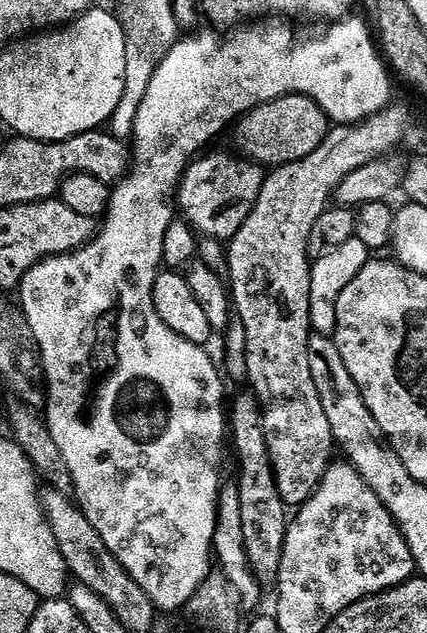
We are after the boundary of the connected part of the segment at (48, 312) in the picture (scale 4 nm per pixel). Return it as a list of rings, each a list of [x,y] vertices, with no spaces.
[[[348,17],[348,18],[346,18],[346,19],[341,19],[341,20],[338,20],[338,21],[335,21],[335,22],[332,22],[332,23],[331,23],[331,24],[330,24],[330,26],[328,26],[328,27],[331,27],[331,28],[329,28],[329,29],[328,29],[328,31],[323,31],[323,32],[321,32],[321,33],[320,33],[320,35],[315,35],[315,36],[313,36],[313,37],[312,37],[312,39],[303,39],[303,40],[301,40],[301,41],[300,41],[300,43],[295,43],[295,35],[294,35],[294,33],[293,33],[293,32],[291,32],[291,31],[290,31],[290,29],[289,29],[289,28],[287,28],[287,27],[286,27],[286,25],[285,25],[285,24],[283,24],[283,23],[286,23],[286,22],[283,22],[283,21],[255,21],[255,22],[252,22],[252,23],[251,23],[251,24],[250,24],[250,25],[243,25],[243,26],[240,26],[240,27],[239,27],[239,28],[238,28],[238,29],[231,29],[231,30],[228,30],[228,31],[227,31],[227,32],[226,32],[226,34],[224,34],[224,35],[227,35],[227,36],[225,36],[225,37],[224,37],[224,39],[218,39],[218,37],[217,37],[217,36],[215,36],[215,35],[214,35],[214,33],[215,33],[215,34],[216,34],[216,32],[215,32],[215,31],[214,31],[214,30],[211,30],[211,31],[212,31],[212,32],[211,32],[211,31],[203,31],[203,32],[201,32],[201,33],[200,33],[200,35],[191,35],[191,36],[189,36],[189,37],[188,37],[188,39],[185,39],[185,37],[183,37],[183,38],[180,38],[180,39],[179,39],[179,40],[178,40],[178,41],[177,41],[177,42],[176,42],[176,43],[174,43],[174,45],[173,45],[173,46],[171,46],[171,48],[170,48],[170,49],[169,49],[169,53],[168,53],[168,54],[167,54],[167,56],[166,56],[166,57],[165,57],[165,58],[164,58],[164,59],[163,59],[163,60],[162,60],[162,61],[160,61],[160,63],[159,63],[159,64],[158,64],[158,65],[157,65],[157,69],[156,69],[156,70],[155,70],[155,72],[154,72],[154,73],[153,73],[153,81],[149,81],[149,89],[145,89],[145,101],[141,101],[141,109],[137,109],[137,121],[136,121],[136,122],[135,122],[135,133],[134,133],[134,136],[133,136],[133,162],[132,162],[132,163],[131,163],[131,164],[130,164],[130,167],[129,167],[129,170],[128,170],[128,172],[127,172],[127,174],[126,174],[126,175],[124,175],[124,176],[123,176],[123,178],[122,178],[122,179],[120,179],[120,180],[119,180],[119,182],[118,182],[118,183],[116,183],[116,184],[114,184],[114,187],[113,187],[113,190],[112,190],[112,192],[111,192],[111,200],[110,200],[110,201],[109,201],[109,205],[108,205],[108,206],[107,206],[107,214],[106,214],[106,215],[104,215],[104,216],[102,216],[102,219],[101,219],[101,229],[100,229],[100,231],[98,231],[98,232],[97,232],[97,234],[95,234],[95,238],[93,238],[93,239],[90,239],[90,241],[89,241],[89,242],[87,242],[87,243],[86,243],[86,244],[85,244],[85,245],[84,245],[84,247],[83,247],[83,248],[81,248],[81,249],[80,249],[80,250],[79,250],[79,251],[73,251],[73,252],[71,252],[71,254],[69,254],[69,255],[55,255],[55,256],[54,256],[54,257],[52,257],[52,259],[43,259],[43,260],[42,260],[42,261],[41,261],[41,262],[40,262],[40,263],[38,263],[38,265],[36,265],[36,267],[34,267],[34,268],[33,268],[33,269],[29,269],[29,270],[28,270],[28,271],[26,271],[26,272],[25,272],[25,273],[24,273],[24,274],[23,274],[23,281],[22,281],[22,283],[20,283],[20,284],[19,284],[19,286],[18,286],[18,288],[17,288],[17,296],[18,296],[18,295],[19,295],[19,299],[20,299],[20,301],[21,301],[21,302],[23,302],[23,304],[21,304],[21,310],[22,310],[22,312],[23,312],[23,316],[24,316],[24,317],[25,317],[25,318],[26,318],[26,319],[27,319],[27,324],[28,324],[28,325],[29,325],[29,329],[30,329],[30,330],[31,330],[31,338],[32,338],[32,339],[34,339],[34,341],[35,341],[35,346],[36,346],[36,348],[37,348],[37,354],[38,354],[38,357],[39,357],[39,362],[40,362],[40,364],[41,364],[41,366],[42,366],[42,369],[43,369],[43,377],[44,377],[44,380],[45,380],[45,386],[46,386],[46,388],[47,388],[47,402],[46,402],[46,404],[45,404],[45,422],[46,422],[46,425],[47,425],[47,428],[48,428],[48,429],[49,429],[49,433],[50,433],[50,434],[51,434],[51,436],[52,436],[52,437],[53,437],[53,445],[57,445],[57,446],[59,446],[59,448],[61,448],[61,457],[65,457],[65,465],[69,465],[69,473],[70,473],[70,474],[71,474],[71,476],[72,476],[72,477],[73,477],[73,485],[74,485],[74,486],[75,486],[75,489],[74,489],[74,492],[73,492],[73,498],[74,498],[74,500],[75,500],[75,502],[76,502],[76,504],[77,504],[77,505],[78,505],[78,507],[79,507],[79,508],[80,508],[80,509],[81,509],[81,510],[83,510],[83,512],[84,512],[84,513],[85,513],[85,517],[86,517],[86,518],[87,518],[87,520],[88,520],[88,521],[89,521],[89,525],[93,525],[93,529],[97,529],[97,533],[101,533],[101,541],[105,541],[105,546],[106,546],[106,547],[108,547],[108,549],[109,549],[109,553],[113,553],[113,557],[117,557],[117,561],[121,561],[121,565],[125,565],[125,573],[129,573],[129,577],[133,577],[133,581],[137,581],[137,585],[141,585],[141,589],[145,589],[145,594],[146,594],[146,596],[148,596],[148,597],[149,597],[149,601],[153,601],[153,605],[154,605],[154,606],[155,606],[155,609],[156,609],[156,612],[159,612],[159,613],[163,613],[163,611],[179,611],[179,612],[182,612],[182,611],[183,611],[183,610],[184,610],[184,608],[186,608],[186,605],[187,605],[187,603],[188,603],[188,601],[190,601],[190,599],[191,599],[191,598],[192,598],[192,597],[193,597],[193,593],[197,593],[197,589],[198,589],[198,588],[199,588],[199,587],[200,587],[200,585],[202,585],[202,584],[203,584],[203,582],[205,582],[205,580],[206,580],[206,579],[207,579],[207,577],[208,577],[208,575],[210,575],[210,574],[211,574],[211,572],[212,572],[212,570],[213,570],[213,533],[214,533],[214,532],[215,532],[215,522],[216,522],[216,521],[217,521],[217,501],[218,501],[218,500],[219,500],[219,489],[220,489],[220,487],[222,487],[222,486],[223,486],[223,484],[224,484],[224,482],[225,482],[225,476],[223,476],[223,450],[225,450],[225,449],[226,449],[226,447],[227,447],[227,450],[228,450],[228,447],[229,447],[229,415],[228,415],[228,412],[227,412],[227,411],[226,411],[226,410],[225,410],[225,403],[224,403],[224,407],[223,407],[223,379],[224,379],[224,376],[223,376],[223,375],[222,375],[222,374],[221,374],[221,371],[220,371],[220,375],[221,375],[221,376],[219,376],[219,371],[218,371],[218,369],[217,369],[217,368],[215,368],[215,363],[214,363],[214,361],[213,361],[213,360],[211,360],[211,359],[210,359],[210,357],[209,357],[209,356],[207,356],[207,355],[206,355],[206,353],[205,353],[205,352],[203,352],[203,351],[206,351],[206,350],[204,350],[204,348],[203,348],[203,347],[202,347],[202,346],[200,346],[200,344],[197,344],[197,343],[190,343],[190,342],[189,342],[189,341],[185,341],[185,337],[181,337],[181,336],[180,336],[180,335],[178,335],[178,334],[177,334],[177,333],[173,333],[173,329],[169,329],[169,325],[165,325],[165,321],[161,321],[161,317],[157,317],[157,309],[156,309],[156,308],[155,308],[155,306],[154,306],[154,305],[153,305],[153,285],[154,285],[154,284],[155,284],[155,278],[156,278],[156,277],[157,277],[157,276],[159,276],[159,273],[160,273],[160,270],[161,270],[161,268],[162,268],[162,267],[163,267],[163,266],[164,266],[164,261],[163,261],[163,246],[164,246],[164,245],[165,245],[165,229],[169,229],[169,225],[170,225],[170,224],[171,224],[171,223],[172,223],[172,222],[173,222],[173,215],[171,215],[171,207],[170,207],[170,205],[169,205],[169,204],[167,204],[167,202],[169,202],[169,201],[170,201],[170,199],[171,199],[171,202],[172,202],[172,200],[174,200],[174,199],[175,199],[175,198],[176,198],[176,195],[177,195],[177,192],[178,192],[178,190],[179,190],[179,182],[180,182],[180,181],[182,181],[182,180],[183,180],[183,173],[184,173],[184,171],[186,171],[186,169],[187,169],[187,164],[188,164],[188,163],[190,163],[190,162],[192,162],[192,160],[194,160],[194,159],[195,159],[195,158],[196,158],[196,156],[198,156],[198,155],[199,155],[199,154],[200,154],[200,152],[202,152],[202,151],[203,151],[203,150],[204,150],[204,148],[203,148],[203,149],[202,149],[202,147],[203,147],[203,146],[205,146],[205,145],[206,145],[206,143],[207,143],[207,142],[209,142],[209,141],[210,141],[210,139],[215,139],[215,138],[217,138],[217,137],[218,137],[218,135],[219,135],[219,134],[221,134],[221,133],[222,133],[222,131],[223,131],[223,130],[225,130],[225,129],[226,129],[226,127],[227,127],[227,126],[228,126],[228,127],[227,127],[227,130],[228,130],[228,128],[230,128],[230,127],[231,127],[231,126],[232,126],[232,124],[234,124],[234,123],[235,123],[235,122],[236,122],[236,121],[238,121],[238,120],[240,120],[240,119],[242,119],[242,118],[243,118],[243,116],[244,116],[244,115],[246,115],[246,114],[247,114],[247,112],[249,112],[249,111],[252,111],[252,110],[253,110],[253,109],[254,109],[254,108],[255,108],[255,107],[257,107],[257,106],[259,106],[259,104],[261,104],[261,103],[268,103],[268,102],[269,102],[269,101],[273,101],[273,100],[274,100],[274,99],[280,99],[280,98],[281,98],[281,97],[285,97],[285,96],[286,96],[286,95],[304,95],[304,96],[305,96],[305,97],[309,97],[309,98],[310,98],[310,99],[312,99],[312,100],[313,100],[313,101],[317,101],[317,105],[321,105],[321,109],[322,109],[322,110],[323,110],[323,112],[325,112],[325,114],[326,114],[326,115],[327,115],[327,118],[328,118],[328,120],[331,120],[331,121],[332,121],[332,122],[333,122],[333,123],[334,123],[334,124],[337,124],[337,125],[342,125],[342,124],[345,124],[345,123],[360,123],[360,122],[361,122],[361,121],[365,121],[365,120],[366,120],[366,119],[368,119],[368,118],[369,118],[369,117],[373,117],[373,116],[374,116],[374,115],[375,115],[375,114],[376,114],[376,113],[377,113],[377,112],[378,112],[378,111],[381,111],[381,110],[383,110],[383,108],[384,108],[384,107],[386,107],[386,106],[388,106],[388,104],[390,104],[390,103],[391,103],[391,102],[392,102],[392,99],[391,99],[391,79],[392,79],[392,76],[391,76],[391,75],[390,75],[390,74],[389,74],[389,67],[388,67],[388,64],[387,64],[387,63],[386,63],[386,62],[385,62],[385,59],[384,59],[384,56],[383,56],[383,55],[382,55],[382,54],[381,54],[381,51],[380,51],[380,48],[379,48],[379,47],[378,47],[378,46],[377,46],[377,43],[376,43],[376,40],[375,40],[375,43],[374,43],[374,41],[373,41],[373,40],[371,40],[371,33],[372,33],[372,35],[373,35],[373,31],[372,31],[372,28],[371,28],[371,27],[370,27],[370,29],[369,29],[369,28],[367,28],[367,23],[366,23],[366,21],[365,21],[365,20],[363,20],[363,19],[355,19],[355,18],[356,18],[356,17]]]

